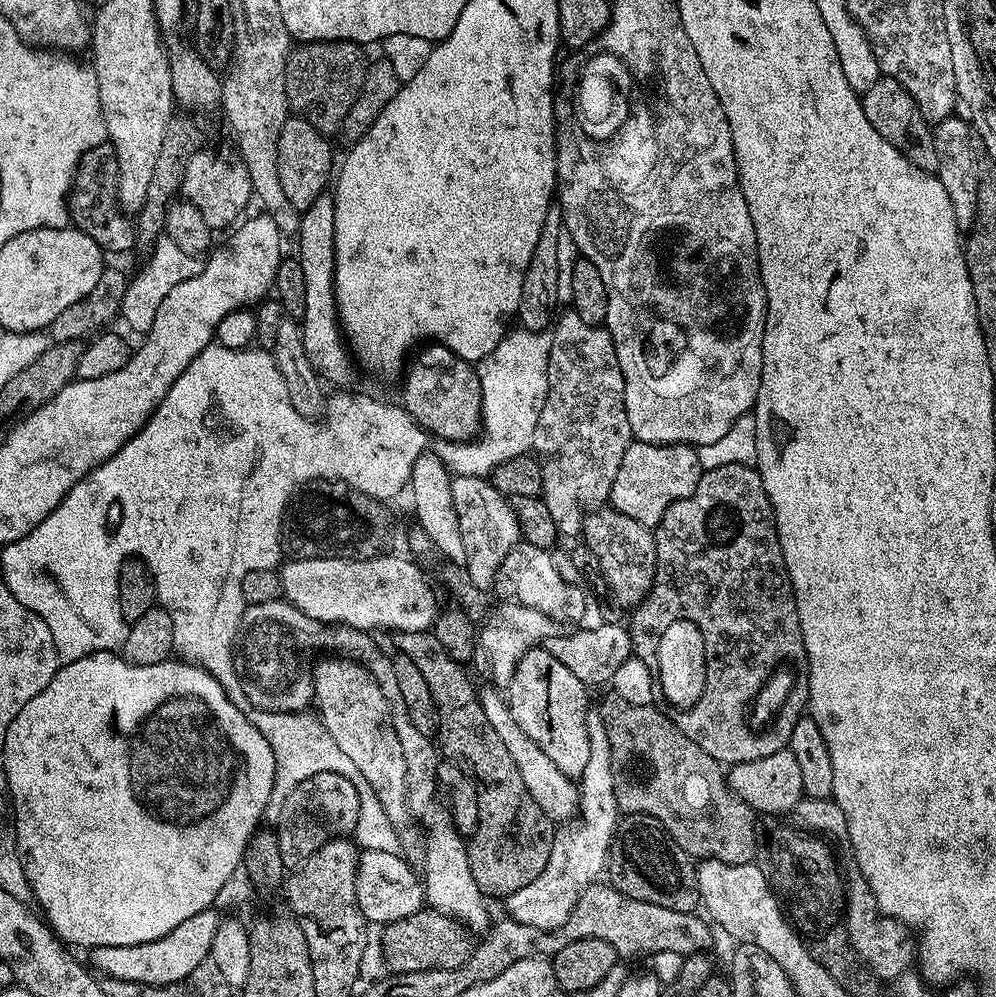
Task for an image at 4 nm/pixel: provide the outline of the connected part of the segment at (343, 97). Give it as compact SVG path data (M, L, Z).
M352 40L307 41L295 45L288 53L287 73L284 76L289 109L299 119L310 122L310 126L314 126L319 132L339 133L350 106L354 106L364 85L368 60L364 58L363 52L363 47Z

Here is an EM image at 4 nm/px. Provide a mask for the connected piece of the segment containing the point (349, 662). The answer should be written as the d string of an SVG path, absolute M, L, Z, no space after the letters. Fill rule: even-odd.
M351 658L328 659L332 660L324 660L317 668L311 669L314 702L320 706L318 715L334 737L334 742L338 742L354 766L358 766L358 774L362 774L374 790L386 818L399 830L403 855L412 858L421 847L422 836L412 825L414 812L408 807L406 760L402 758L402 746L392 725L392 705L363 664Z

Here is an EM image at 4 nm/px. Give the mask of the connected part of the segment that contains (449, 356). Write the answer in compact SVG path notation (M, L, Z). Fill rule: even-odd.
M428 342L423 348L424 352L417 351L411 357L403 373L404 389L400 392L401 398L399 397L402 406L425 432L435 439L437 436L437 441L473 439L482 424L480 379L476 376L475 367L458 354L454 354L444 344Z

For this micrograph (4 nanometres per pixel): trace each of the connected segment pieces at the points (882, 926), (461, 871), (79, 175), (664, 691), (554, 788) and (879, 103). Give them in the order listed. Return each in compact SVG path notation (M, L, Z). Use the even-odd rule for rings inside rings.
M847 861L844 866L844 876L847 880L846 919L848 922L848 937L854 950L860 956L860 961L880 977L881 981L895 981L901 974L909 971L914 964L914 936L909 928L900 921L889 916L880 915L874 902L874 894L862 878L862 870L858 870L855 861Z
M447 819L440 820L429 830L428 836L426 832L426 843L422 848L422 856L423 852L422 887L427 907L431 911L442 913L443 916L452 917L453 920L471 929L473 933L475 933L474 931L480 932L479 934L487 933L490 927L490 919L488 920L488 908L484 905L486 897L474 882L474 874L470 870L470 862L468 861L468 846L465 837L461 836L460 832Z
M111 142L94 146L94 150L88 150L78 162L72 190L68 193L68 215L71 227L86 234L86 238L94 238L105 253L128 252L137 247L133 217L120 207L118 154Z
M731 464L730 466L718 466L717 468L709 468L701 475L698 486L694 486L694 494L690 494L686 498L682 498L678 502L674 502L666 510L666 514L662 514L660 523L654 529L656 537L656 577L652 583L652 589L646 594L646 598L642 603L634 609L631 609L630 616L632 621L627 621L626 627L628 633L632 635L632 651L641 660L646 662L646 667L650 669L650 678L654 678L654 696L661 705L669 704L666 715L669 720L675 724L678 730L682 730L682 734L686 734L686 738L690 738L690 742L694 742L698 746L702 746L702 750L706 750L706 754L710 754L710 758L714 758L721 766L724 766L724 756L726 754L726 744L722 742L726 736L718 736L720 734L720 726L732 726L732 722L736 722L736 696L726 696L728 684L740 684L740 682L730 682L728 676L728 650L730 650L730 642L740 642L740 638L770 638L770 640L750 640L750 644L754 646L788 646L790 654L794 656L808 656L804 649L804 639L802 638L802 630L798 622L798 614L796 613L796 598L792 595L792 583L788 577L788 567L784 561L782 554L782 546L780 539L776 533L776 519L772 513L772 503L766 494L766 486L762 486L762 478L755 467L750 464ZM686 626L698 626L700 638L702 638L702 660L704 660L704 674L708 676L708 682L704 686L700 686L698 696L700 702L696 702L693 706L680 704L680 647L676 645L676 631Z
M481 687L478 695L494 734L498 734L498 738L506 745L506 751L510 754L514 766L518 766L518 774L522 774L522 782L526 782L530 798L534 798L534 802L538 802L538 806L542 806L542 810L554 822L571 821L578 804L578 788L573 777L562 774L562 770L558 770L558 766L554 766L552 759L542 751L542 746L526 738L522 726L518 726L518 718L514 718L514 714L508 709L507 699L501 693L499 696L494 689Z
M881 75L880 80L874 82L874 86L870 86L870 90L862 93L862 103L866 118L870 118L870 126L874 126L874 130L878 130L878 134L882 134L882 138L886 138L886 142L890 142L890 146L894 146L894 150L898 150L898 154L902 154L907 160L914 162L914 166L918 166L918 170L936 173L938 150L934 150L932 128L924 119L914 98L910 98L910 94L906 94L902 85L894 82L894 78Z

